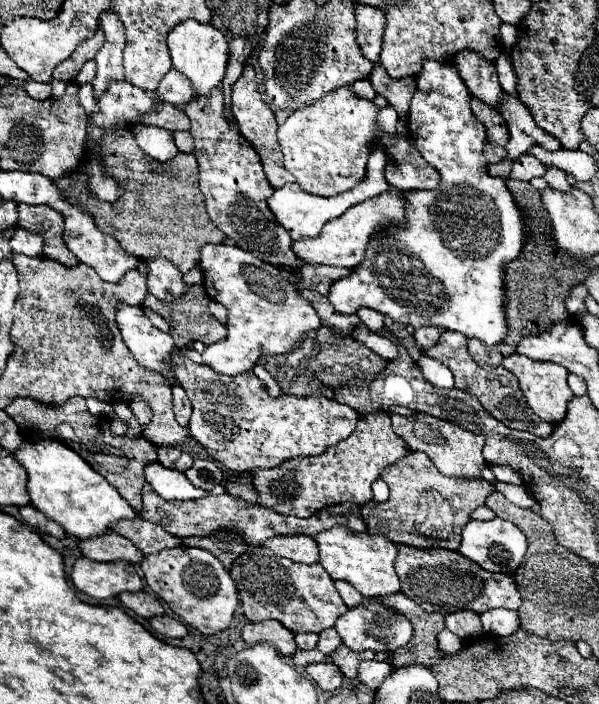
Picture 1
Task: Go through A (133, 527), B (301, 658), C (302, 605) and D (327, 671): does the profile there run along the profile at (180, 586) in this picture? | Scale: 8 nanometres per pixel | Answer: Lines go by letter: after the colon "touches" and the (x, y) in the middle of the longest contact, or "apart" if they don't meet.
A: touches (162, 549)
B: apart
C: touches (236, 588)
D: apart

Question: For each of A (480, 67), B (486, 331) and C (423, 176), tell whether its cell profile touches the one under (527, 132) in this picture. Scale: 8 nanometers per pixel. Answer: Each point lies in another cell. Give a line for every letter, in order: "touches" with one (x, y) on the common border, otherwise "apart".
A: touches (499, 99)
B: touches (492, 175)
C: apart

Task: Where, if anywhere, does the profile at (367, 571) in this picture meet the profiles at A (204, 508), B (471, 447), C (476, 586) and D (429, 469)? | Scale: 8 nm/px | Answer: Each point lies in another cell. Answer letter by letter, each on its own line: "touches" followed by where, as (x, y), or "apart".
A: touches (341, 526)
B: apart
C: touches (394, 568)
D: touches (384, 535)

